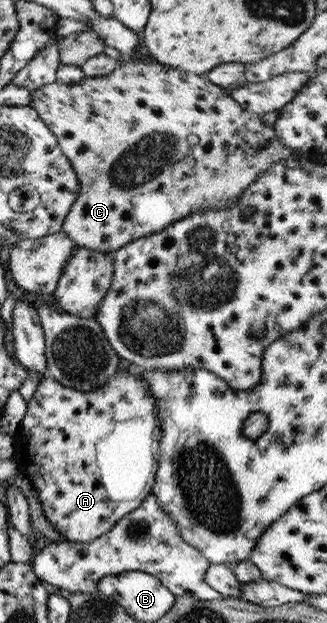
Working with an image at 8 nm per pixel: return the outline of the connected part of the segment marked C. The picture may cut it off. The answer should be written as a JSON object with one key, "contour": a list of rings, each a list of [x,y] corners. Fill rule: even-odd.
{"contour":[[[120,56],[116,61],[116,67],[104,76],[84,77],[83,80],[72,84],[64,84],[54,80],[40,88],[35,88],[30,93],[30,100],[27,105],[36,110],[37,118],[42,120],[48,130],[55,136],[60,151],[68,159],[70,167],[72,167],[72,171],[74,171],[78,179],[79,191],[76,200],[72,202],[68,214],[64,216],[60,231],[78,247],[94,250],[94,252],[111,254],[118,248],[122,248],[124,244],[132,242],[132,240],[156,234],[156,232],[168,228],[170,223],[182,220],[182,218],[186,218],[186,216],[190,216],[194,212],[200,212],[200,210],[206,210],[206,212],[208,210],[230,210],[238,202],[244,188],[248,188],[272,164],[296,158],[298,154],[302,153],[297,149],[286,147],[284,143],[280,143],[278,135],[274,133],[273,126],[265,124],[261,120],[261,116],[257,116],[256,113],[252,113],[248,109],[244,109],[242,105],[238,105],[230,97],[230,94],[224,93],[222,88],[212,84],[206,76],[181,71],[157,63],[150,58],[143,61],[143,58],[129,59]],[[140,194],[144,194],[144,206],[132,206],[132,198],[140,196]]]}

